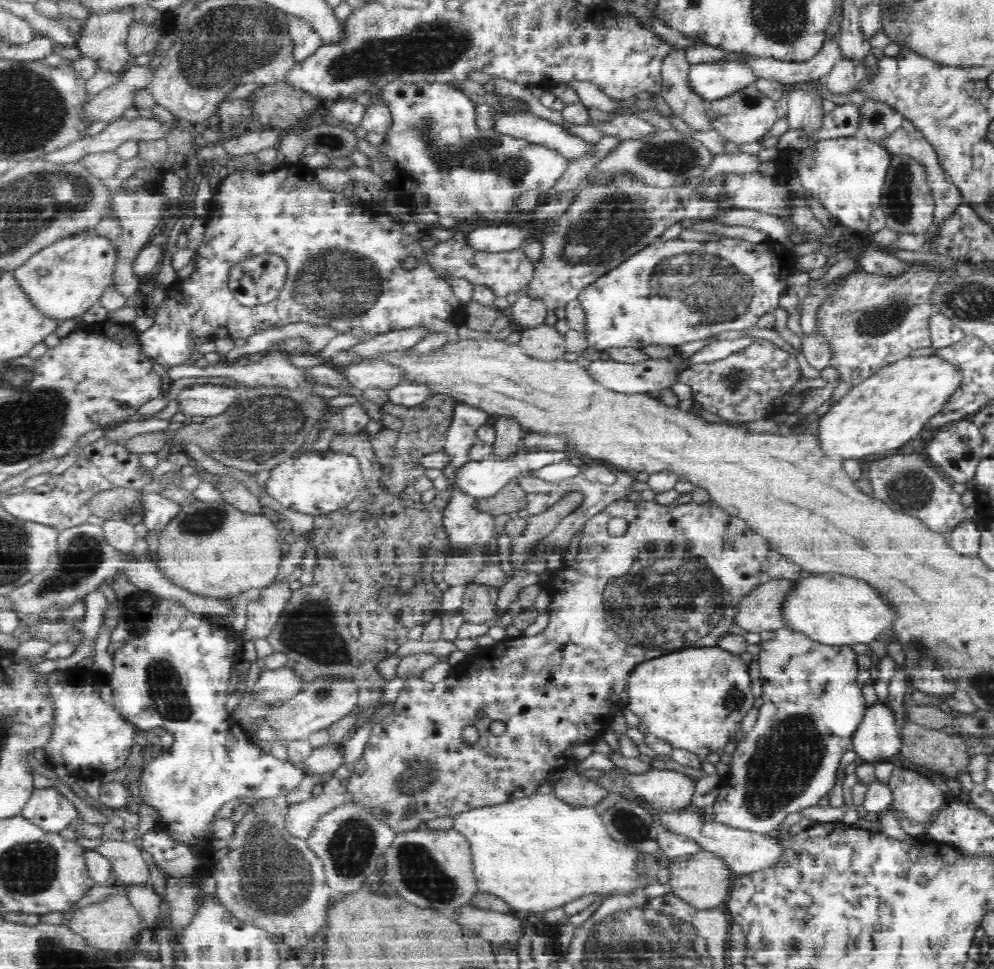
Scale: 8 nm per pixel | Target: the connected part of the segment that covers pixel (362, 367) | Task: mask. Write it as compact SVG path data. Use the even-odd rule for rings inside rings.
M376 361L373 363L356 363L348 368L340 368L339 371L356 388L364 391L365 389L382 389L388 391L396 383L402 381L400 369Z

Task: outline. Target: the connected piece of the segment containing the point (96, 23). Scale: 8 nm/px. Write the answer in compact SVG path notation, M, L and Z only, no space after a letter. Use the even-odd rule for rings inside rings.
M134 11L88 17L82 23L76 47L81 55L96 59L104 71L118 76L130 59L127 36L136 19Z

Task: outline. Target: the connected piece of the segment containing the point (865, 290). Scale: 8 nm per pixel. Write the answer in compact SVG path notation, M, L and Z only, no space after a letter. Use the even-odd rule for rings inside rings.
M922 269L896 278L874 277L858 270L840 280L819 308L816 322L831 345L831 366L838 370L839 380L858 385L881 368L908 357L911 350L931 346L929 322L935 311L926 298L937 277Z

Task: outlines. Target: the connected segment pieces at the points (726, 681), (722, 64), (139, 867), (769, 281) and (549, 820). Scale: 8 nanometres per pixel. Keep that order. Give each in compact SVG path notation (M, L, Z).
M719 646L690 647L643 662L630 674L627 692L628 702L624 707L632 710L639 721L646 724L648 732L666 741L673 749L696 753L702 760L702 770L707 775L716 773L715 765L707 760L707 756L710 753L720 753L729 739L742 730L744 716L755 710L756 696L752 694L748 666L740 655L722 650Z
M720 60L691 68L691 86L708 101L728 98L750 88L759 76L745 62Z
M108 840L96 850L110 860L120 884L152 888L150 868L142 855L143 849L136 847L134 843Z
M678 236L670 240L658 238L580 292L577 299L584 311L582 332L589 346L599 352L612 347L677 347L692 340L714 338L728 330L742 331L756 325L763 314L773 313L778 308L780 294L787 289L790 275L796 272L795 260L790 248L771 239L750 242L744 238L724 236L720 240L698 242L682 240Z
M554 792L548 794L534 793L532 796L516 799L510 802L502 802L502 804L494 804L483 806L474 810L469 810L465 813L460 813L453 818L454 831L466 838L468 844L470 844L471 853L473 854L474 871L477 881L477 888L482 893L493 895L500 898L513 912L532 912L532 913L544 913L555 907L565 906L567 903L573 902L575 899L582 896L601 895L602 893L613 893L613 895L619 895L620 892L632 893L633 891L640 891L647 884L649 875L644 880L637 878L637 872L635 867L637 866L638 853L624 847L618 842L612 840L610 835L604 828L602 817L596 812L594 807L576 807L570 805L565 800L558 798L558 795Z

